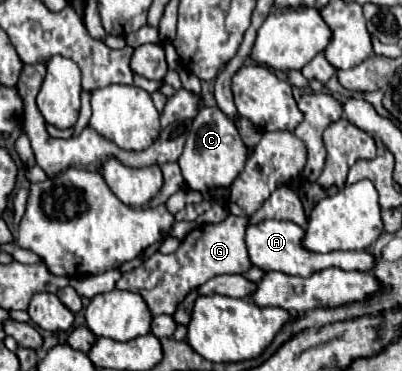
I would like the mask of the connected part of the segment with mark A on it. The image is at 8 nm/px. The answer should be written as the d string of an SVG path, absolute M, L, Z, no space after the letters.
M262 220L258 224L250 224L246 230L246 248L252 266L262 268L264 272L268 270L280 270L284 274L300 274L300 276L310 276L316 270L324 268L342 268L342 270L358 270L358 272L368 272L374 264L374 256L370 256L366 250L362 252L328 252L328 254L314 254L302 248L300 240L304 236L304 230L296 226L294 222L284 222L284 220Z

